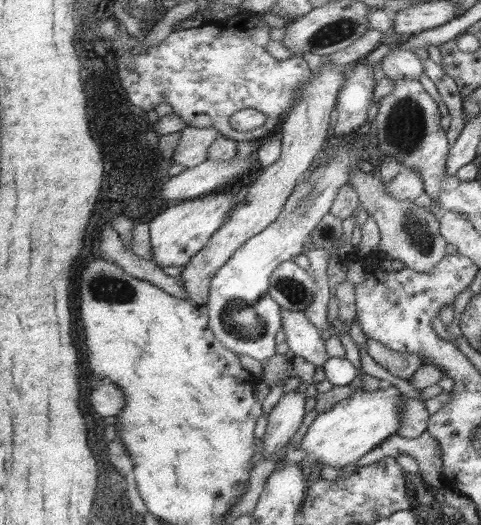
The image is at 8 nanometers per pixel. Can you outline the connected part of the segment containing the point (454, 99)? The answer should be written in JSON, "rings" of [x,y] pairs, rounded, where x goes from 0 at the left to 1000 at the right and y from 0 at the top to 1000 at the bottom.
{"rings":[[[877,112],[881,137],[892,145],[906,168],[917,179],[919,194],[927,198],[933,217],[940,223],[936,240],[927,244],[931,267],[942,276],[952,263],[952,257],[967,242],[967,229],[963,227],[963,183],[954,173],[948,154],[938,145],[931,145],[917,124],[892,112]]]}

